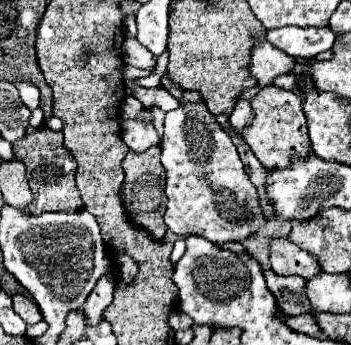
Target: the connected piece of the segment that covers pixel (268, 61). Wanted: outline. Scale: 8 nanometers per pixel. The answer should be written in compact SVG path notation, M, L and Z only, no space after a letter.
M255 38L251 48L249 76L257 80L257 86L271 86L279 74L293 72L295 58L287 56L283 50L275 48L267 38Z

